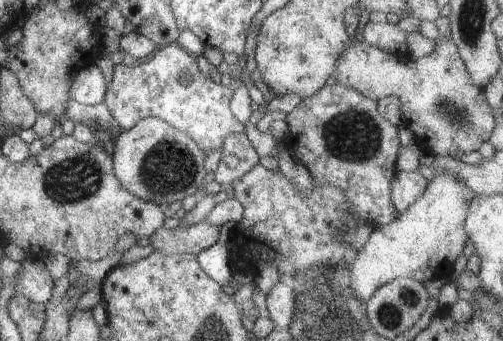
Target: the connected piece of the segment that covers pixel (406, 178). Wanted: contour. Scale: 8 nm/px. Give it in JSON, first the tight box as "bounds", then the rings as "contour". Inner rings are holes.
{"bounds":[391,172,428,213],"contour":[[[399,172],[391,180],[391,199],[399,213],[404,212],[425,193],[428,181],[419,172]]]}

